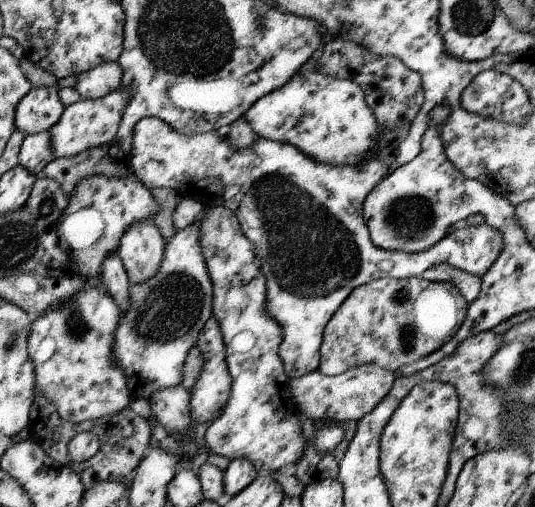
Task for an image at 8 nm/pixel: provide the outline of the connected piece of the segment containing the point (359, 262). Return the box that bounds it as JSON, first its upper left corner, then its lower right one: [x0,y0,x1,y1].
[130,117,502,379]

